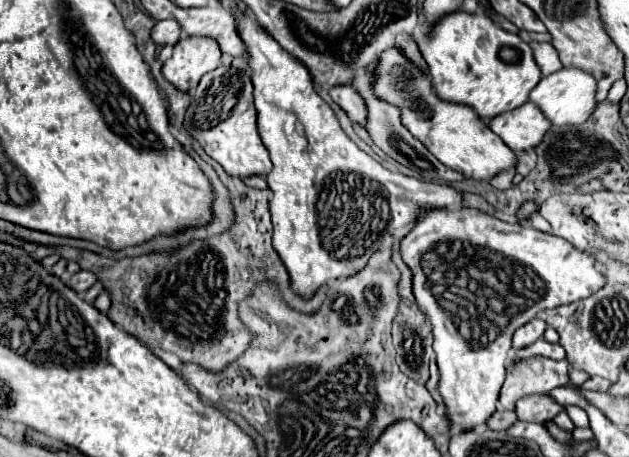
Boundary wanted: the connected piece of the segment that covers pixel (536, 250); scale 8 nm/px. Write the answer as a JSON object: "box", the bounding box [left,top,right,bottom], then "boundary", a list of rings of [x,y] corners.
{"box":[401,208,607,432],"boundary":[[[473,208],[423,212],[417,226],[403,238],[401,254],[403,262],[413,272],[413,294],[417,304],[433,324],[433,350],[441,374],[439,392],[447,408],[445,416],[449,424],[459,426],[461,432],[485,424],[497,410],[513,332],[547,308],[589,298],[607,282],[597,260],[587,252],[579,252],[567,240],[529,226],[501,222],[495,216]]]}

